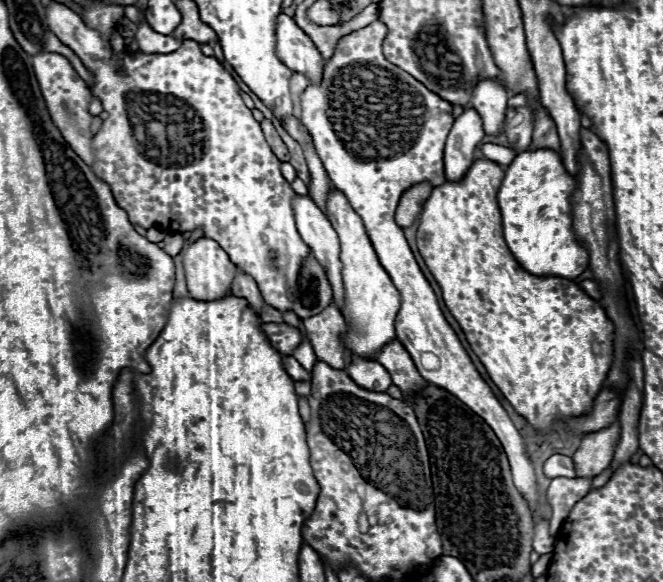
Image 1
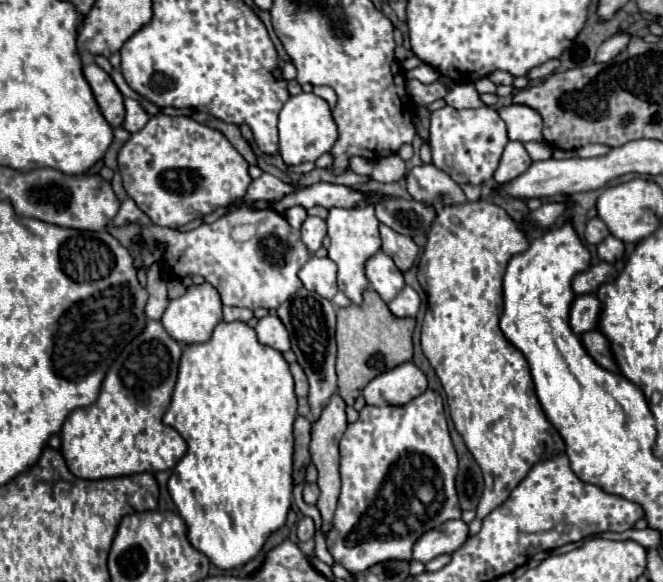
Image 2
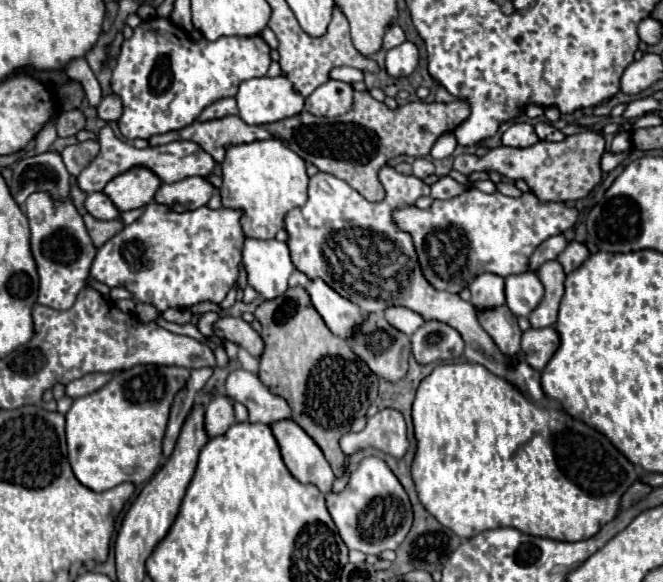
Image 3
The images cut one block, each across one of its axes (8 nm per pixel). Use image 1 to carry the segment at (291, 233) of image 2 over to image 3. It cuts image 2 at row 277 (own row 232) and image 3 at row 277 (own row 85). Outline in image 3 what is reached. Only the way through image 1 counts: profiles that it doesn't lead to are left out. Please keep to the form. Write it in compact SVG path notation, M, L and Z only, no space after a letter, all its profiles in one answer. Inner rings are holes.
M150 204L136 222L122 228L122 232L118 232L102 248L98 248L94 262L90 266L90 276L110 288L124 286L130 294L134 294L136 300L150 302L160 312L168 308L192 308L206 300L218 304L224 300L224 296L238 278L242 244L244 244L244 234L238 220L240 220L238 210L226 210L226 208L210 210L202 206L198 210L176 214L166 206Z

